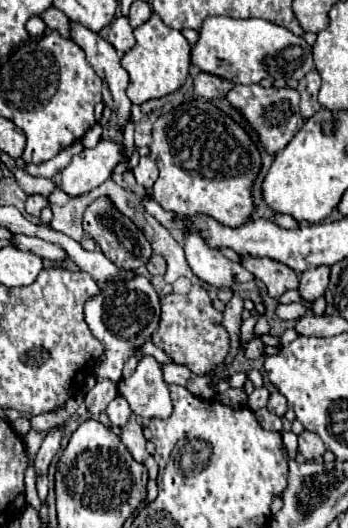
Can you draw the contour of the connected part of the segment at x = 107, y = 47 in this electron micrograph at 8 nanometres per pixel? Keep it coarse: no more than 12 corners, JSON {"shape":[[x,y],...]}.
{"shape":[[70,21],[70,37],[102,79],[104,105],[124,131],[132,103],[116,49]]}

